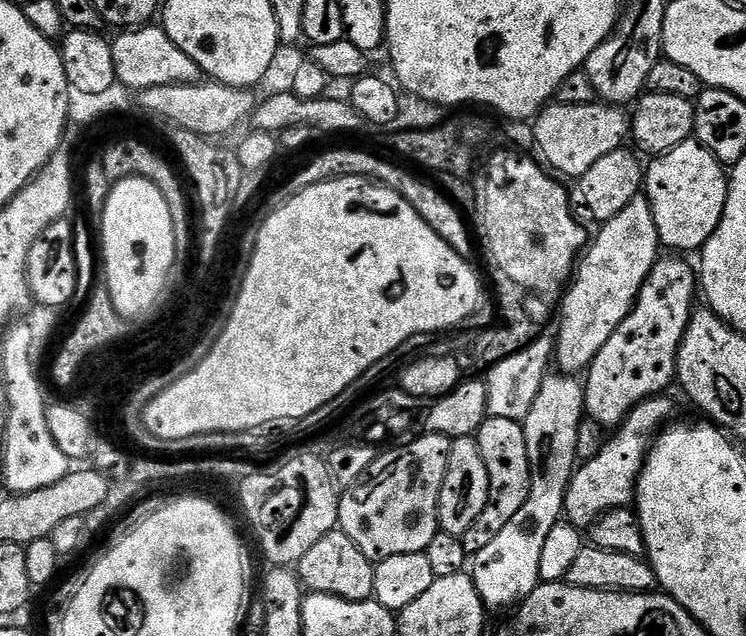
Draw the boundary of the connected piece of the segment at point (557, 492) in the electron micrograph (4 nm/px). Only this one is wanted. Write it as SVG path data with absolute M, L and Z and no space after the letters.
M548 374L534 398L530 412L522 421L526 434L526 454L530 458L530 494L526 494L526 502L522 510L514 514L513 520L502 529L484 549L471 557L470 575L478 594L482 598L485 609L515 609L534 589L542 583L538 574L538 565L542 563L542 549L546 546L546 537L556 524L561 523L564 516L564 499L572 474L578 467L576 447L580 444L580 419L585 419L584 385L572 374Z

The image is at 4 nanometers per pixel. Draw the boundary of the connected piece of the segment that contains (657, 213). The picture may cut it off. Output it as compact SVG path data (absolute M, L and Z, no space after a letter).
M695 138L683 140L674 150L663 152L651 163L644 173L642 192L648 197L661 245L680 254L695 253L718 230L728 193L725 165L716 161L714 154Z

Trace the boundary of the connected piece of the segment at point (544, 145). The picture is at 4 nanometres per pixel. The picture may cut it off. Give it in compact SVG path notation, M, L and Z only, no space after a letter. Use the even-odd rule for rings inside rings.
M552 102L535 117L534 131L535 147L544 155L543 163L549 169L557 168L552 170L561 177L579 178L586 174L586 170L590 170L590 166L594 166L594 162L598 162L598 158L621 151L623 144L620 143L627 141L630 136L630 120L623 107L603 102L582 106Z

